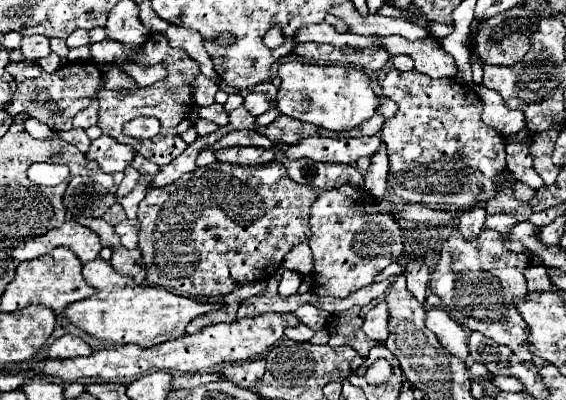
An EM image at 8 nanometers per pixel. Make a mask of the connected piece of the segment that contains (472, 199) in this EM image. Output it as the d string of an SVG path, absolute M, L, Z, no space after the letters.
M392 68L382 80L382 94L398 104L396 114L388 118L382 128L390 160L388 186L398 198L408 204L450 204L458 210L468 210L476 206L476 202L486 202L496 194L498 182L504 180L504 170L508 170L504 138L498 130L482 122L484 106L472 86L452 78L432 80L418 70L402 72Z

